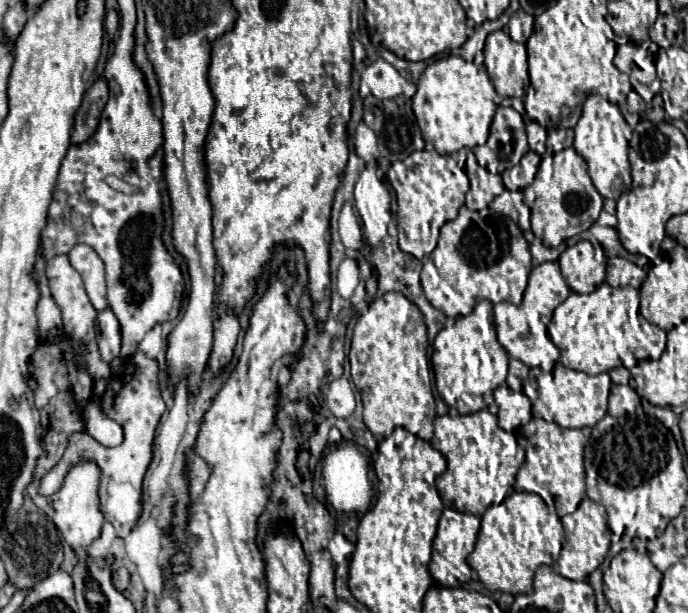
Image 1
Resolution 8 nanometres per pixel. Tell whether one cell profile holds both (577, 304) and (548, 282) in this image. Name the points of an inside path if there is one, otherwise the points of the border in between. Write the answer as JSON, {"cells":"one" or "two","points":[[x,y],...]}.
{"cells":"two","points":[[559,362],[560,349],[550,339],[548,325],[554,316],[556,307],[564,303],[571,292]]}

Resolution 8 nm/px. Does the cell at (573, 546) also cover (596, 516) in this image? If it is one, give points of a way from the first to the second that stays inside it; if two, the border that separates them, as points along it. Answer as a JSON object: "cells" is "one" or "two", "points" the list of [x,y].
{"cells":"one","points":[[581,523],[596,528]]}

